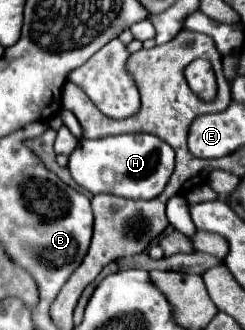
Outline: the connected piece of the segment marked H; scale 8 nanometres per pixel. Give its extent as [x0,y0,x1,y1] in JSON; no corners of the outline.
[70,133,175,199]

